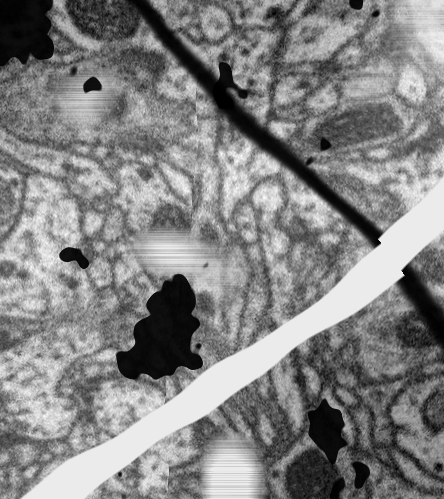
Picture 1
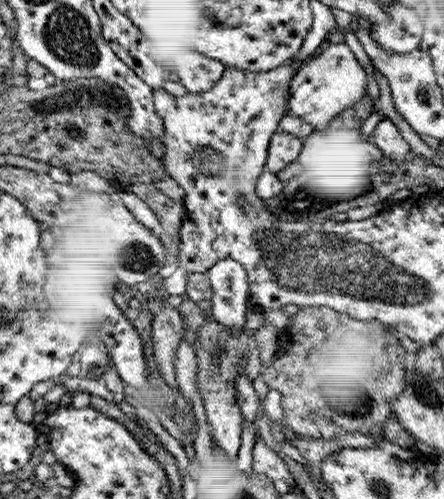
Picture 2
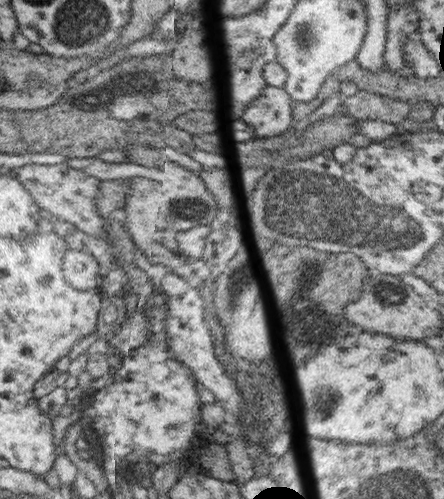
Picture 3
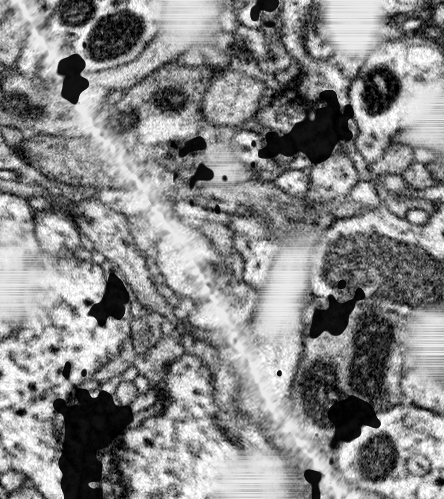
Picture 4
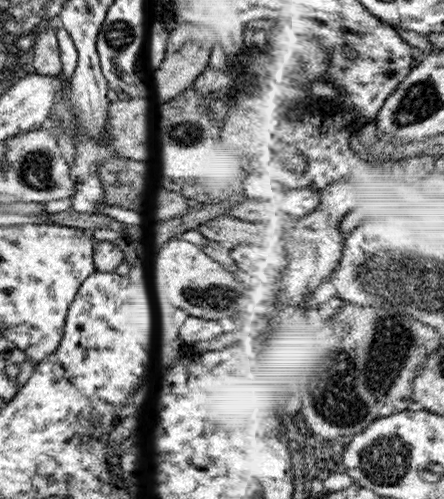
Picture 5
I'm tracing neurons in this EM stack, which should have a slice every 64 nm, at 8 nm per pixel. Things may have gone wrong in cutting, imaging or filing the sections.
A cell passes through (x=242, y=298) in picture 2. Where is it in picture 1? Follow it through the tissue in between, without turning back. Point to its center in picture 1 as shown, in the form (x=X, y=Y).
(x=268, y=198)

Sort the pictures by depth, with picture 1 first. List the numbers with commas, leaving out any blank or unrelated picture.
1, 2, 3, 4, 5

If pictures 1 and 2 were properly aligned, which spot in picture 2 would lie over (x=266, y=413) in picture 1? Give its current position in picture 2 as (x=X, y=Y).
(x=204, y=455)

